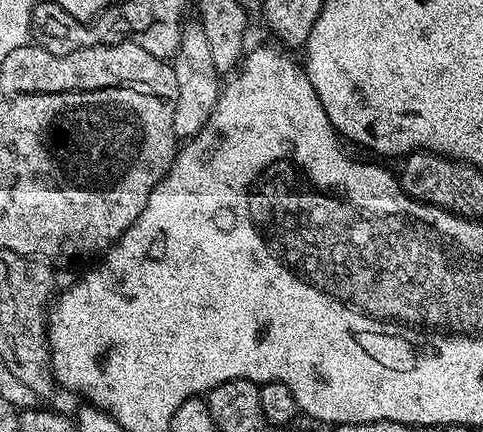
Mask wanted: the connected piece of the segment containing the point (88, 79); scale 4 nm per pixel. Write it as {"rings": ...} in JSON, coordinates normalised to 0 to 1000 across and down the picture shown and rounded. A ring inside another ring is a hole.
{"rings":[[[205,102],[199,111],[157,116],[149,125],[120,130],[120,153],[112,157],[108,185],[116,185],[116,208],[133,204],[195,204],[215,194],[244,194],[261,185],[286,185],[311,194],[311,204],[335,218],[348,231],[364,231],[364,171],[346,141],[306,125],[306,116],[290,116],[280,102]]]}

